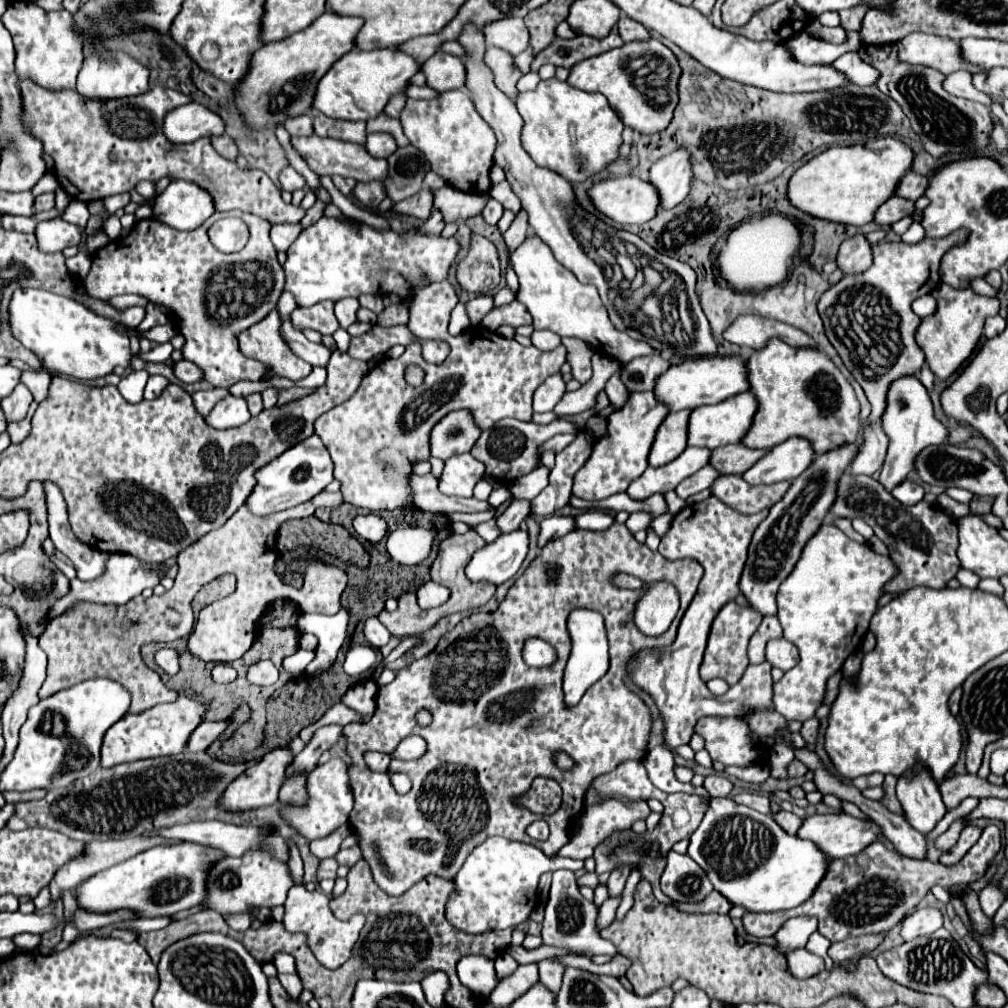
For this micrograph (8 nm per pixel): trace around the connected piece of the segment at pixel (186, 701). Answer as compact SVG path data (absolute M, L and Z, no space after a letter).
M180 696L180 700L176 700L174 704L158 704L140 714L126 714L122 716L122 720L118 720L118 724L110 726L110 732L106 732L100 750L100 766L112 768L134 760L180 754L186 746L188 736L202 722L202 718L204 706L186 696Z

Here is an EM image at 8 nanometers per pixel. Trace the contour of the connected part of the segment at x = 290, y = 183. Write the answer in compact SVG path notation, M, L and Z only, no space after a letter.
M286 168L282 174L280 174L280 182L282 182L282 188L284 190L298 190L298 188L306 188L306 180L294 170L294 168Z

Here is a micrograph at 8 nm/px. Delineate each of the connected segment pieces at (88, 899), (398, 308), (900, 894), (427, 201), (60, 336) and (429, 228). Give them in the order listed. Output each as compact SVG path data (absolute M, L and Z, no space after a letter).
M192 842L180 846L156 846L84 880L76 888L76 902L80 908L90 908L90 912L134 908L134 912L142 912L144 918L172 916L206 898L206 872L220 858L224 858L222 850Z
M392 304L384 308L384 312L378 316L380 326L394 326L394 324L406 324L408 322L408 308L404 304Z
M990 824L984 828L980 840L966 852L962 862L953 866L934 864L930 860L914 860L904 858L894 852L888 852L882 842L868 844L858 856L848 856L840 860L828 860L826 862L826 876L804 904L782 910L782 912L770 912L770 914L750 914L746 912L742 916L744 928L748 934L756 938L774 936L782 924L792 916L816 916L818 918L818 930L822 936L826 936L830 942L846 940L850 936L864 936L864 934L878 934L878 932L890 932L934 885L949 888L955 884L971 884L980 880L990 862L996 858L996 854L1002 848L1002 832L998 826Z
M420 190L418 194L394 204L390 208L390 212L396 212L396 214L408 214L408 216L414 216L418 220L426 220L432 212L432 194L428 190Z
M18 288L10 302L10 326L22 346L34 350L48 370L74 376L76 380L94 380L114 372L116 366L130 364L128 338L114 330L114 320L94 314L90 308L36 288Z
M434 210L432 216L418 226L420 232L430 232L430 236L438 236L442 232L442 228L444 228L444 220L442 220L442 214L438 210Z

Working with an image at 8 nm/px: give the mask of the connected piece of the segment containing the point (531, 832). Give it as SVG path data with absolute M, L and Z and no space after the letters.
M536 820L528 826L528 836L534 840L546 840L548 838L548 824L544 820Z

